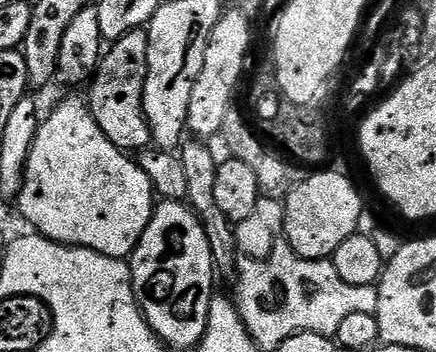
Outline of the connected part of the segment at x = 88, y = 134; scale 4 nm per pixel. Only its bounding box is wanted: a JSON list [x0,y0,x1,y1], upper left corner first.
[18,97,154,260]

